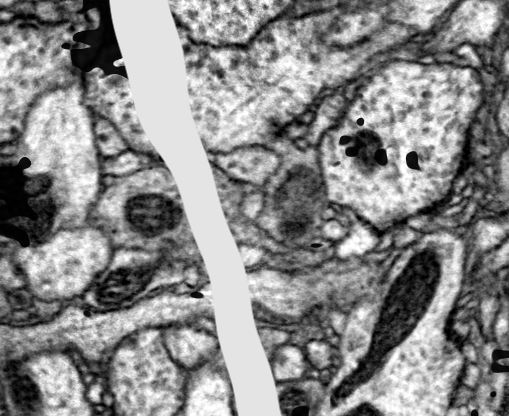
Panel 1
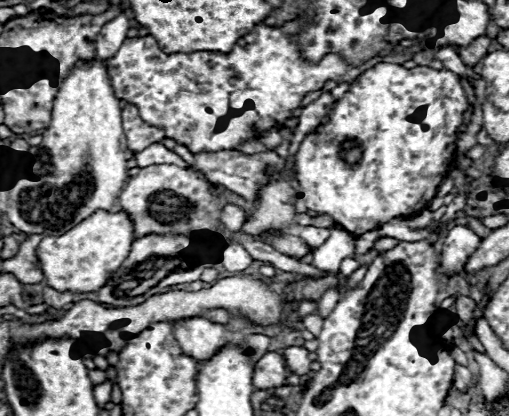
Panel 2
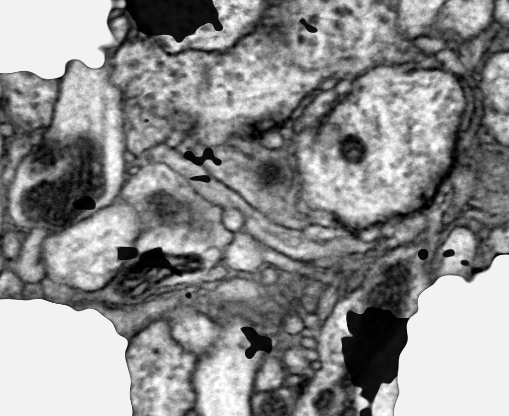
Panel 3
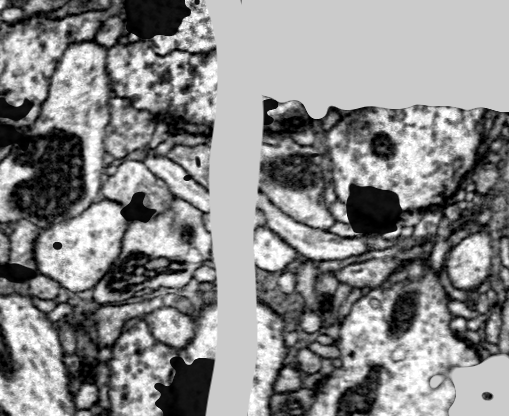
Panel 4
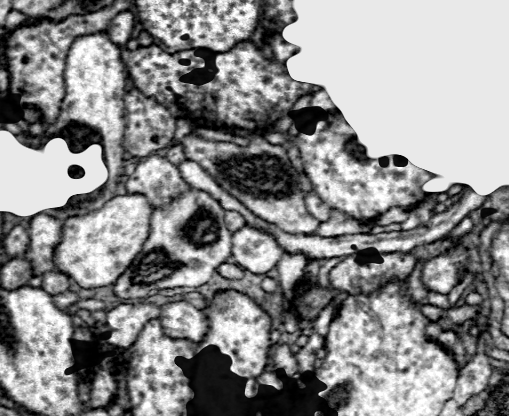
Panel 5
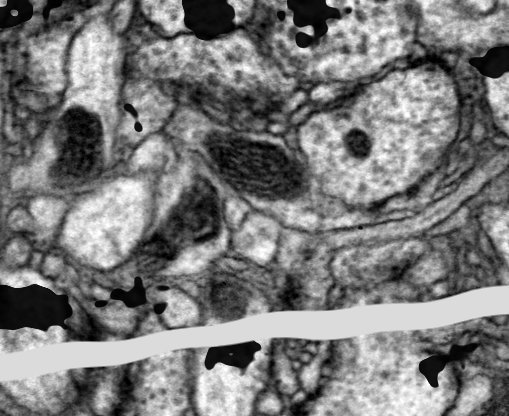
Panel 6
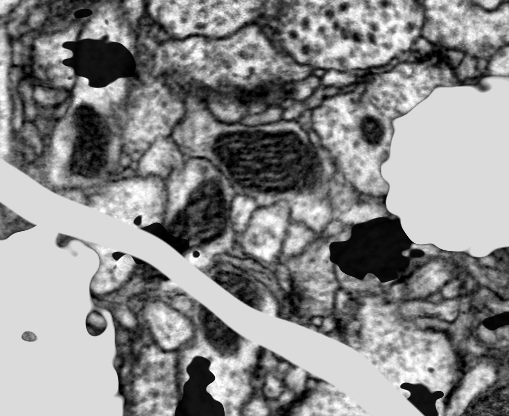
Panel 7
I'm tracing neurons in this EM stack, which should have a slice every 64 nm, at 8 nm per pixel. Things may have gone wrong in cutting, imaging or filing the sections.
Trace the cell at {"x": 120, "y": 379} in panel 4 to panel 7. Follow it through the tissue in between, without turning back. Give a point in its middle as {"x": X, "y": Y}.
{"x": 155, "y": 401}

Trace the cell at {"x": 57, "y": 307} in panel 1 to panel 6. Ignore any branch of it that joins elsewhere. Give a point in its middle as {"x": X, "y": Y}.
{"x": 53, "y": 265}

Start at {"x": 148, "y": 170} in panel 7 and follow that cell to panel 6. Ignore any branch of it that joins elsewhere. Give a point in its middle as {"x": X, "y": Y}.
{"x": 154, "y": 157}

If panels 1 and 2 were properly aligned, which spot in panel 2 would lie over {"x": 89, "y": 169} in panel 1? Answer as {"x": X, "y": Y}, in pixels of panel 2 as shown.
{"x": 117, "y": 161}

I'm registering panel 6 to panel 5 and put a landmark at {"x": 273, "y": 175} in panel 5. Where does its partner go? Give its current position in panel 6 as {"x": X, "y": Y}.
{"x": 272, "y": 167}

